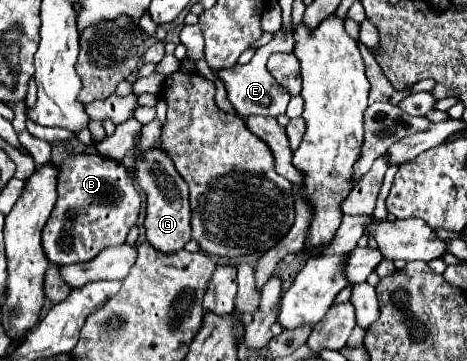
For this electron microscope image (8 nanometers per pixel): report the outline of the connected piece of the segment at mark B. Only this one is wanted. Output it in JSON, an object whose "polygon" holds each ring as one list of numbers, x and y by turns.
{"polygon":[[96,152,72,154,58,164,58,200,42,230,44,254,58,266,88,262,104,248,124,244,138,212,140,196,130,172,120,162]]}

